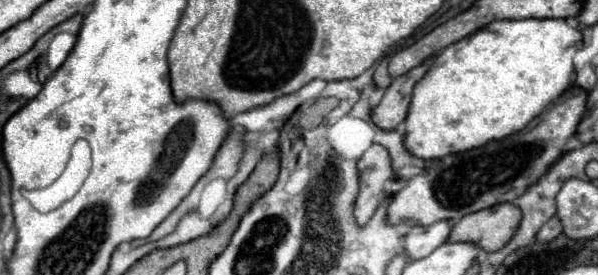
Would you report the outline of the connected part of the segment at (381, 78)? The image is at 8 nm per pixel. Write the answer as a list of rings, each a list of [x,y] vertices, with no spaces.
[[[387,57],[385,59],[381,59],[381,63],[377,65],[377,69],[375,69],[375,75],[373,75],[373,79],[375,79],[375,83],[377,83],[377,87],[389,87],[391,85],[391,75],[389,75],[389,71],[387,71]]]

